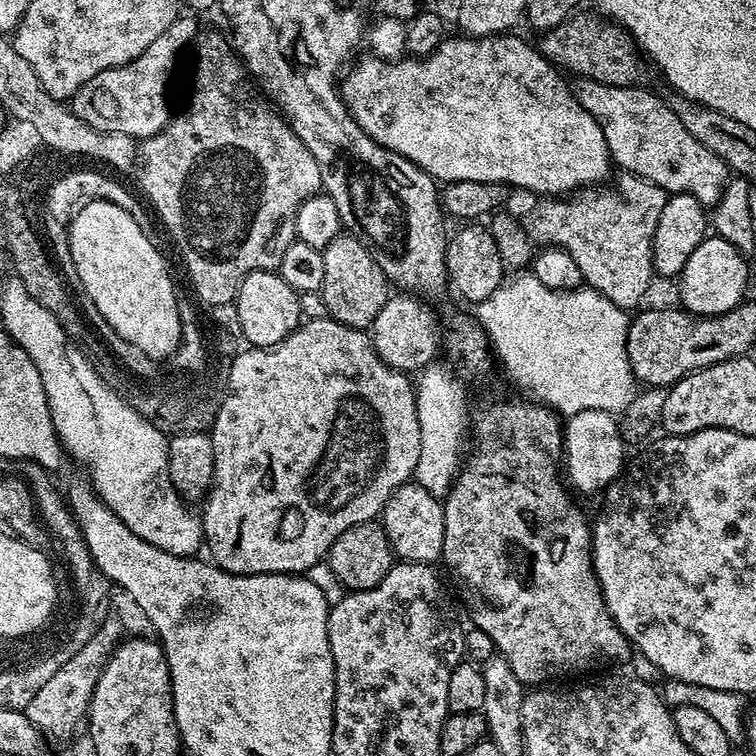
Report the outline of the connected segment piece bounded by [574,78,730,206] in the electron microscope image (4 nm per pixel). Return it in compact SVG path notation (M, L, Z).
M587 78L577 79L575 83L574 95L577 102L592 115L594 122L598 122L606 138L609 157L615 163L617 160L623 171L631 172L633 176L641 176L654 186L662 186L669 194L690 194L705 206L715 206L718 198L722 198L724 185L730 179L728 165L722 162L722 158L718 158L718 154L706 150L706 146L702 146L702 142L698 142L698 138L694 138L694 134L690 134L690 130L682 126L682 122L678 122L678 114L674 114L674 110L670 110L661 97L659 100L654 93L647 92L646 89L640 88L641 86L623 88Z

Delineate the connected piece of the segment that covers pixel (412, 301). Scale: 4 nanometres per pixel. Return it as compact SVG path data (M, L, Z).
M411 294L389 295L386 306L378 310L378 318L374 318L370 329L376 353L389 366L405 374L416 374L427 368L437 359L436 351L442 348L442 328L440 332L435 314L424 304L427 303L421 297Z

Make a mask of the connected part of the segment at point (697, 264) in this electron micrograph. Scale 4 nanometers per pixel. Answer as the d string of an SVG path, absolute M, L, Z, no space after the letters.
M709 235L700 243L698 250L690 254L684 269L680 271L678 283L680 283L680 300L687 311L697 316L720 316L723 312L728 312L732 308L737 308L745 299L744 287L748 284L748 264L745 253L739 252L734 245L726 242L720 236Z

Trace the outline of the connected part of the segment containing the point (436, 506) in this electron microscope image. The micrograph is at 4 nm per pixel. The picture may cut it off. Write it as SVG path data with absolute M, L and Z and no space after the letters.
M409 482L398 486L386 502L382 523L393 553L401 561L413 564L432 564L444 554L444 505L430 490Z

